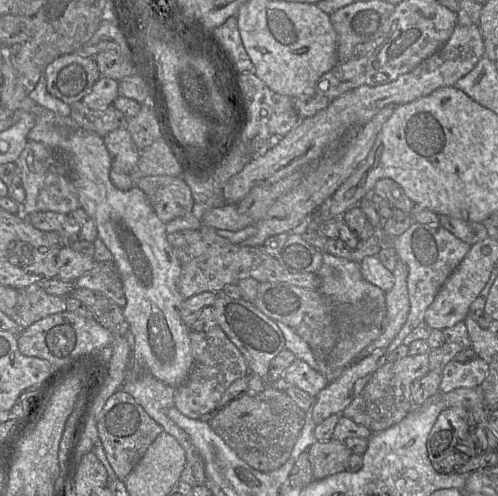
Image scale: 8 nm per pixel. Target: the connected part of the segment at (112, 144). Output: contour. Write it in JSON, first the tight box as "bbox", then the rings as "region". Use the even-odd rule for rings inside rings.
{"bbox":[103,129,140,174],"region":[[[116,129],[104,136],[103,141],[111,157],[111,167],[129,174],[138,163],[140,150],[127,129]]]}

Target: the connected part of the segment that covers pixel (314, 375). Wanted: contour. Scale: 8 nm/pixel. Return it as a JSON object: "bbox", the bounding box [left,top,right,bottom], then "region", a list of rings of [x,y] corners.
{"bbox":[282,358,328,398],"region":[[[295,358],[286,368],[282,378],[290,385],[296,386],[315,398],[327,386],[328,378],[311,368],[306,362]]]}

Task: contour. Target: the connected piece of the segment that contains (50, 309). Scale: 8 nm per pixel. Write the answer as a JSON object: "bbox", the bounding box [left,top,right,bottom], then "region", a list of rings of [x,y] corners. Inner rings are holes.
{"bbox":[13,284,67,329],"region":[[[35,284],[19,290],[13,320],[20,329],[51,314],[67,311],[64,297],[46,293]]]}

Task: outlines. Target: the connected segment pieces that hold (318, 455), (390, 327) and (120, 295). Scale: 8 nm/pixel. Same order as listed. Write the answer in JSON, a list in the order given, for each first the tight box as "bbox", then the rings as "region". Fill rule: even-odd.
[{"bbox":[307,439,352,480],"region":[[[330,439],[316,441],[307,449],[314,480],[346,471],[352,451],[343,442]]]},{"bbox":[355,258,410,362],"region":[[[398,258],[394,271],[393,287],[385,292],[386,314],[379,337],[365,347],[356,357],[355,362],[371,354],[375,349],[388,345],[396,336],[407,319],[410,310],[407,278],[409,269]]]},{"bbox":[75,260,126,309],"region":[[[113,260],[97,262],[90,271],[79,277],[75,284],[77,288],[104,294],[122,309],[126,305],[121,278]]]}]

